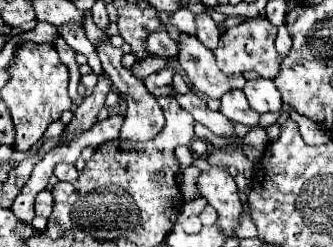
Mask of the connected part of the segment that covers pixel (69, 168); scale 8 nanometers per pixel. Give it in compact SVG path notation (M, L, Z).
M57 164L55 166L55 176L63 182L75 182L79 174L77 174L75 164Z

